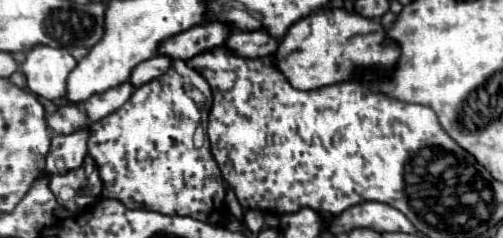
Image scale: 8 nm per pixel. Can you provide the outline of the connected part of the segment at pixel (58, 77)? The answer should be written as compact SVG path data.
M38 45L26 55L20 71L28 77L28 89L44 99L60 99L66 95L66 79L78 61L68 49Z

